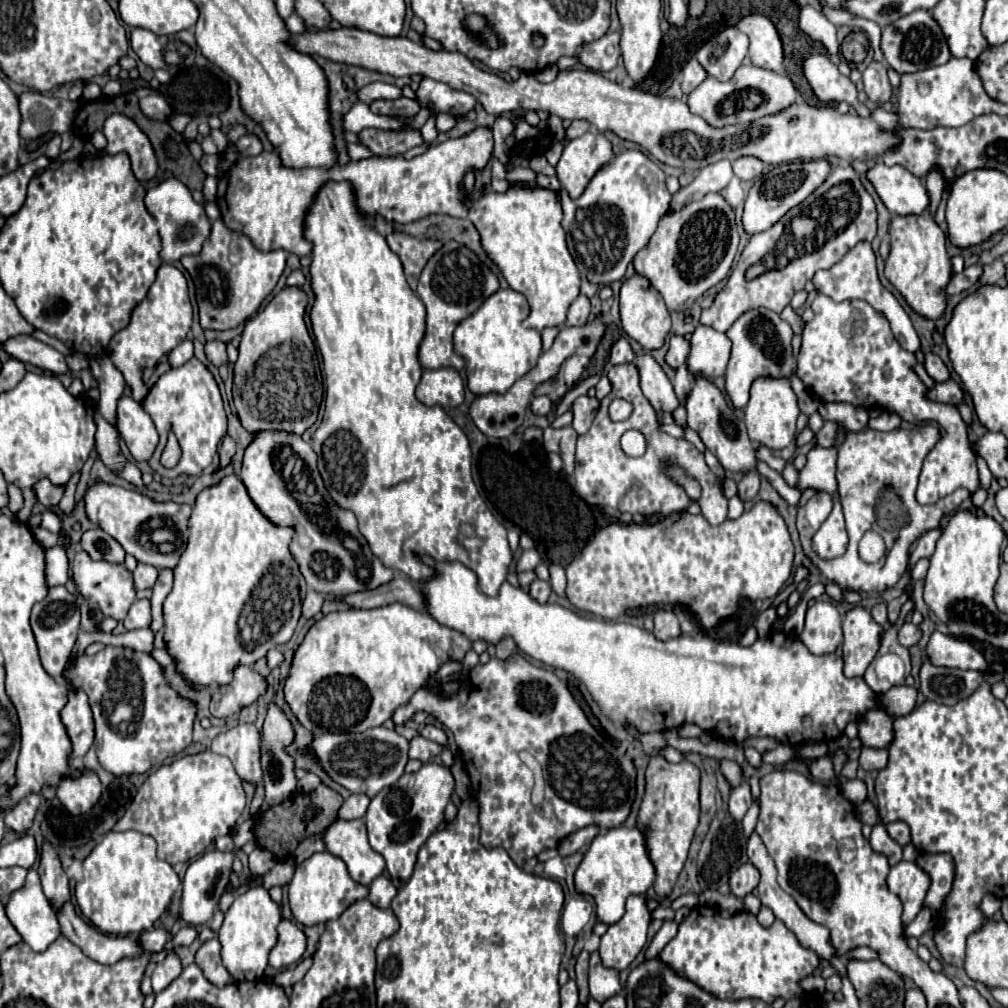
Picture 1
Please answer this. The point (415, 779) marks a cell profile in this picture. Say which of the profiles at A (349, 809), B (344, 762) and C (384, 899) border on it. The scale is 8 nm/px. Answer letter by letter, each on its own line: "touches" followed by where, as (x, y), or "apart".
A: touches (367, 809)
B: touches (387, 786)
C: touches (390, 878)

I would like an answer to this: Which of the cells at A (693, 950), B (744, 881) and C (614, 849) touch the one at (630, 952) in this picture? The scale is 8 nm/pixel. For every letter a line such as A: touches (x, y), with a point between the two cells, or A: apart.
A: apart
B: apart
C: touches (624, 907)

